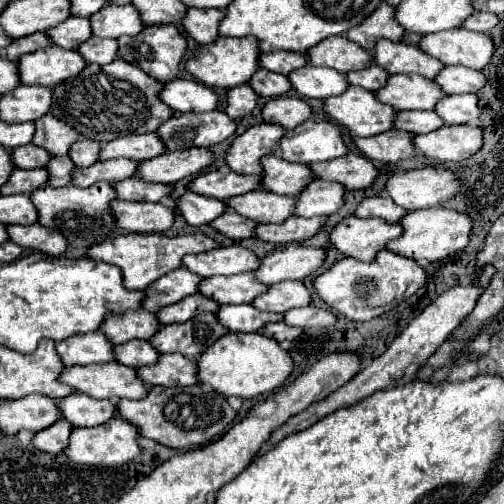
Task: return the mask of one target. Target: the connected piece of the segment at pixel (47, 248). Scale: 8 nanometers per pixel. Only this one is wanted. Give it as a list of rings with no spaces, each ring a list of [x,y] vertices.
[[[9,225],[9,239],[27,251],[41,251],[47,255],[63,255],[67,239],[43,225]]]

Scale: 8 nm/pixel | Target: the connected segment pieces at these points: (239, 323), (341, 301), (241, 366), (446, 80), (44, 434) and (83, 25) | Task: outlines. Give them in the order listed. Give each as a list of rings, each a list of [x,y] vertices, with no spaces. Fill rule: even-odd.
[[[221,305],[217,319],[229,331],[259,331],[269,321],[283,321],[281,313],[265,313],[253,305]]]
[[[381,251],[375,261],[365,263],[357,259],[343,259],[335,263],[327,273],[319,275],[313,283],[317,295],[333,307],[333,311],[347,315],[355,321],[369,321],[381,313],[393,309],[403,299],[417,293],[427,281],[427,271],[413,259],[407,259],[393,251]]]
[[[227,333],[219,341],[215,341],[199,357],[199,379],[201,379],[201,383],[209,383],[217,393],[235,395],[235,397],[243,397],[243,399],[253,399],[259,395],[275,393],[279,387],[283,387],[283,383],[291,375],[291,371],[293,371],[291,353],[281,349],[275,339],[265,337],[263,333]]]
[[[445,67],[437,77],[435,83],[449,95],[453,93],[477,93],[487,85],[487,77],[483,71],[467,69],[467,67]]]
[[[57,421],[51,427],[39,431],[33,439],[33,445],[47,453],[61,453],[65,451],[65,445],[69,445],[71,431],[73,431],[73,425],[69,425],[69,421]]]
[[[69,17],[61,25],[49,29],[47,33],[55,45],[63,49],[79,49],[83,41],[87,41],[93,33],[89,29],[89,19],[83,17]]]

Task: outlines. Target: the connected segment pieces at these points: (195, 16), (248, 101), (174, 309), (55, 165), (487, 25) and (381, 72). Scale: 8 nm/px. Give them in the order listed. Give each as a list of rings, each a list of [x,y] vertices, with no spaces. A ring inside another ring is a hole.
[[[189,9],[183,27],[199,43],[213,43],[219,37],[219,23],[225,9]]]
[[[239,85],[227,91],[227,107],[225,113],[231,119],[239,119],[243,115],[249,115],[257,107],[257,93],[251,85]]]
[[[191,295],[187,299],[181,299],[181,303],[175,303],[175,305],[169,305],[165,307],[163,311],[157,313],[157,319],[165,325],[165,323],[177,323],[177,321],[187,321],[191,319],[193,315],[201,313],[201,311],[211,311],[215,313],[219,307],[217,301],[209,299],[209,297],[203,297],[203,295]]]
[[[55,157],[49,161],[47,165],[49,173],[51,173],[51,179],[49,179],[49,185],[53,187],[67,187],[71,183],[71,177],[73,177],[73,163],[69,157]]]
[[[475,13],[469,17],[469,21],[463,23],[465,29],[471,29],[471,31],[481,31],[481,33],[491,33],[491,29],[499,23],[501,19],[493,13]]]
[[[373,65],[373,67],[361,69],[361,71],[347,73],[347,79],[349,79],[351,85],[359,85],[363,89],[377,91],[377,89],[385,87],[385,81],[389,79],[389,73],[385,73],[385,69],[381,69],[379,65]]]

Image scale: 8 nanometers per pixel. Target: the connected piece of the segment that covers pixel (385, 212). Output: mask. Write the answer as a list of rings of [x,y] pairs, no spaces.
[[[385,195],[367,197],[355,211],[357,217],[381,217],[381,219],[391,221],[391,223],[399,223],[401,217],[405,217],[405,213],[407,213],[407,209],[401,209]]]

